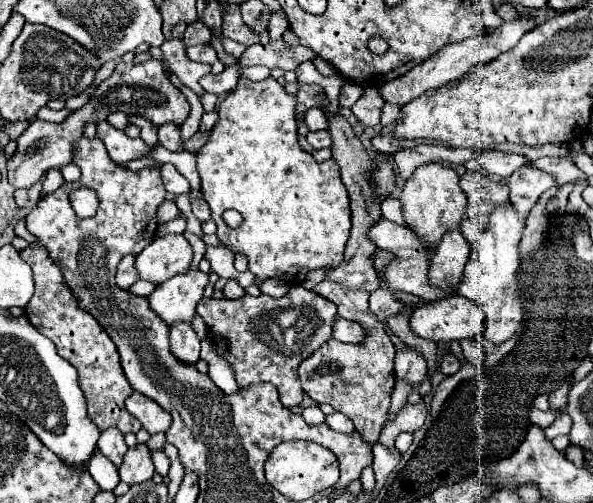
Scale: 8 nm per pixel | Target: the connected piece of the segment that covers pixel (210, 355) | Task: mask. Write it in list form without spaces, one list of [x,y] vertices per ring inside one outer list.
[[[206,338],[202,340],[202,352],[200,352],[200,358],[206,360],[210,364],[210,380],[224,392],[224,394],[236,394],[240,388],[234,380],[234,374],[230,370],[230,366],[214,352],[214,344]]]

